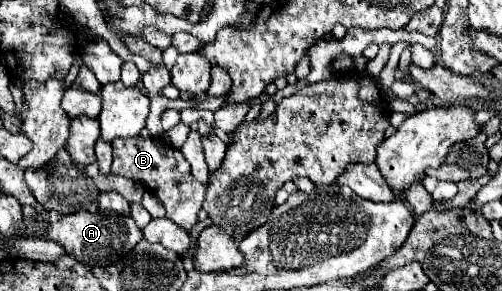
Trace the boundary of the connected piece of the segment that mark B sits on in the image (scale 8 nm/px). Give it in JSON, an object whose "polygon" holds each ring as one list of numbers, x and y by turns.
{"polygon":[[152,137,114,139,112,147,114,147,114,161,112,161,110,171,116,175,124,175,132,181,144,183,144,187,152,191,164,203,166,217,172,219,182,229,190,231,198,221,198,211,202,209,208,185,194,179,194,175,190,173,188,161,180,153,180,149,174,149,164,139,152,139]]}

